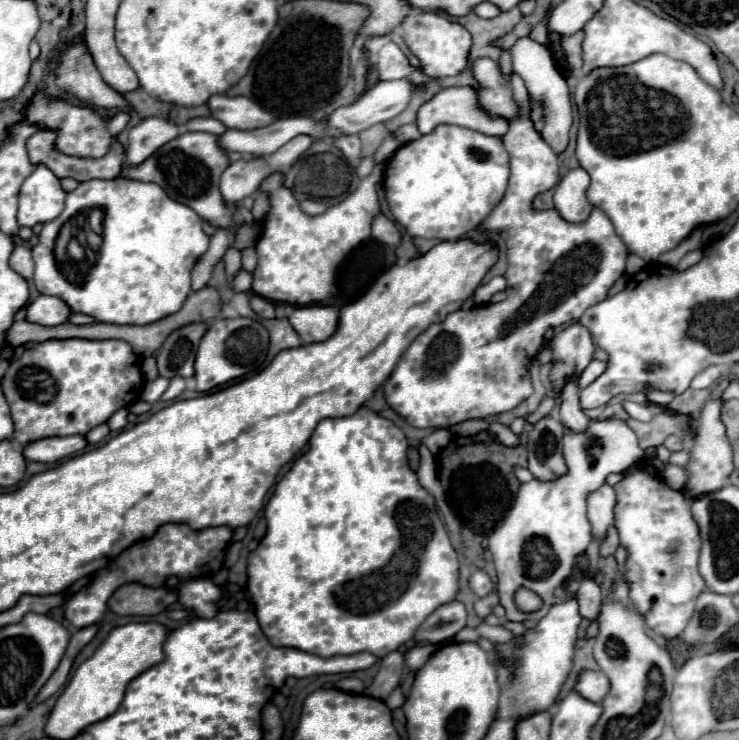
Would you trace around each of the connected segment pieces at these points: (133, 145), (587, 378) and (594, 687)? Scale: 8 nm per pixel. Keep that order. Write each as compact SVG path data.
M147 118L129 130L127 166L143 164L165 142L171 142L179 134L179 128L161 118Z
M593 360L587 368L585 368L585 374L581 374L581 378L579 378L579 388L585 388L585 386L589 386L589 384L593 384L603 372L607 370L607 362L601 362L601 360Z
M585 670L579 674L577 678L577 684L575 684L575 690L583 696L583 698L589 698L591 702L601 702L607 692L609 692L609 678L599 670L599 672L593 672L593 670Z

